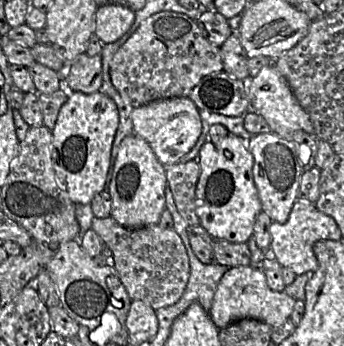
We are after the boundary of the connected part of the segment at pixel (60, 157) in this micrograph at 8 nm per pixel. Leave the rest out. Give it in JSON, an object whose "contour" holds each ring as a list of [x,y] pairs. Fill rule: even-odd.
{"contour":[[[97,91],[91,94],[69,92],[67,101],[62,105],[56,125],[52,130],[52,164],[56,177],[71,201],[81,204],[91,204],[95,195],[101,193],[105,187],[111,150],[115,134],[119,125],[119,112],[116,103],[108,95]]]}

